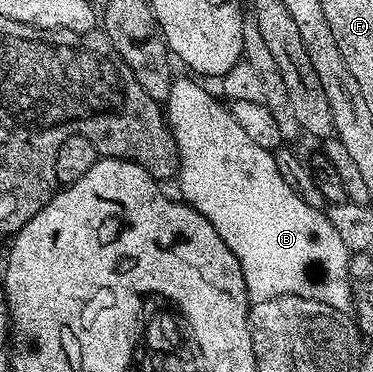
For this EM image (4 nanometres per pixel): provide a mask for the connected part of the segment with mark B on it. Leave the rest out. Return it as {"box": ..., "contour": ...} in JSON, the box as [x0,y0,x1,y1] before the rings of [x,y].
{"box":[165,76,351,312],"contour":[[[186,76],[187,78],[176,77],[170,88],[170,95],[165,103],[165,112],[168,119],[168,126],[171,127],[175,143],[179,149],[179,173],[177,175],[177,183],[179,182],[179,190],[182,201],[191,206],[197,212],[201,212],[201,216],[205,216],[205,220],[209,220],[209,224],[213,224],[213,228],[217,228],[217,236],[221,236],[221,240],[225,240],[225,244],[229,248],[229,252],[235,257],[238,263],[238,273],[242,279],[242,289],[245,291],[246,297],[252,303],[264,302],[265,300],[273,300],[277,296],[301,296],[302,298],[312,298],[313,300],[321,300],[321,304],[329,304],[329,308],[337,308],[338,310],[347,312],[351,310],[351,289],[349,288],[349,260],[351,254],[345,248],[341,236],[337,236],[337,228],[333,228],[333,224],[327,218],[326,213],[322,209],[315,209],[297,196],[285,184],[281,178],[281,174],[277,170],[275,163],[275,155],[270,150],[261,148],[258,144],[253,144],[253,140],[249,140],[248,134],[242,129],[241,124],[237,123],[234,113],[222,102],[217,102],[214,96],[201,85],[197,84],[196,79]]]}

